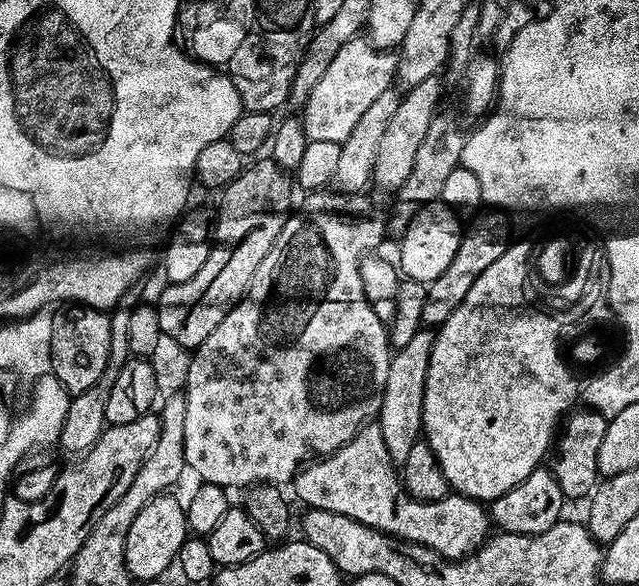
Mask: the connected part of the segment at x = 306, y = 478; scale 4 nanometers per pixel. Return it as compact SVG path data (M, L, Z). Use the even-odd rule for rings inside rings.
M380 422L364 423L335 453L316 460L297 472L291 490L306 508L327 509L343 517L351 517L363 525L418 543L445 559L463 559L472 555L491 534L491 515L476 499L450 493L439 501L412 499L401 486L398 468L383 445Z

